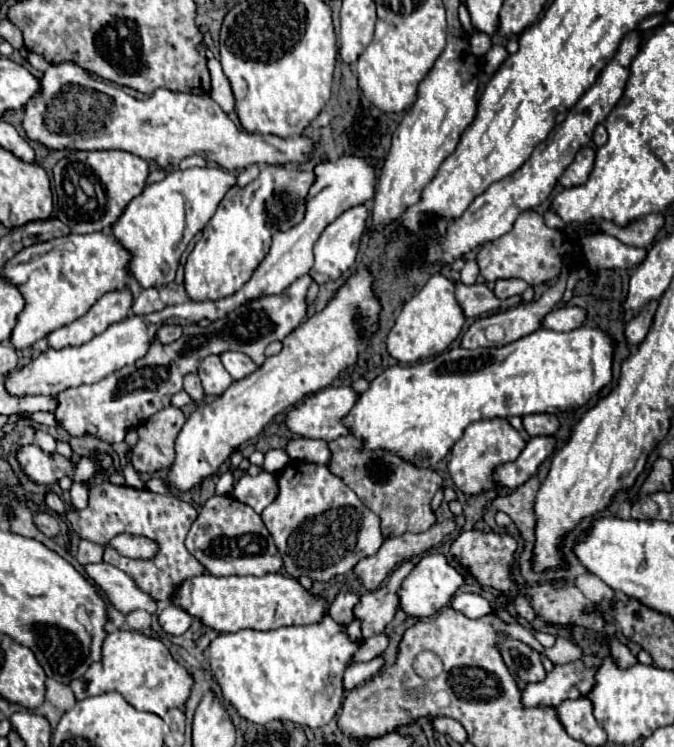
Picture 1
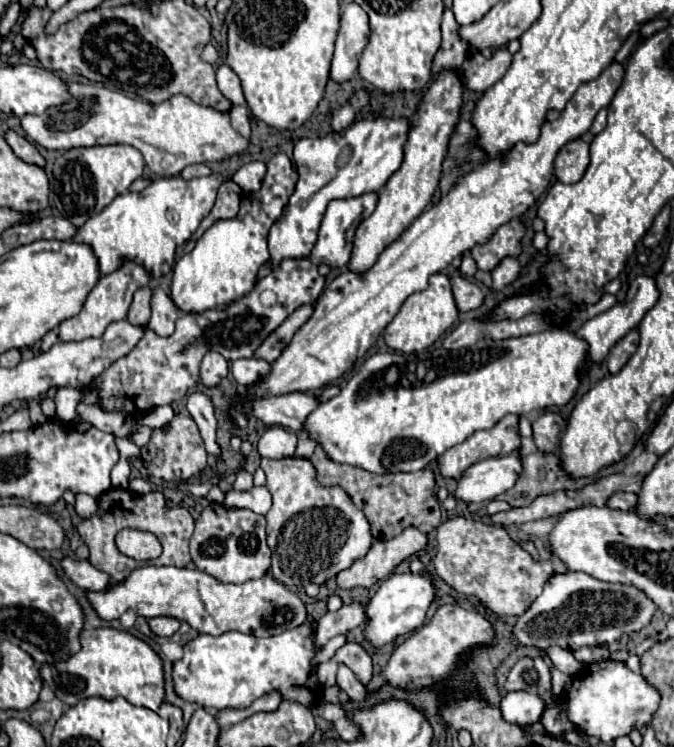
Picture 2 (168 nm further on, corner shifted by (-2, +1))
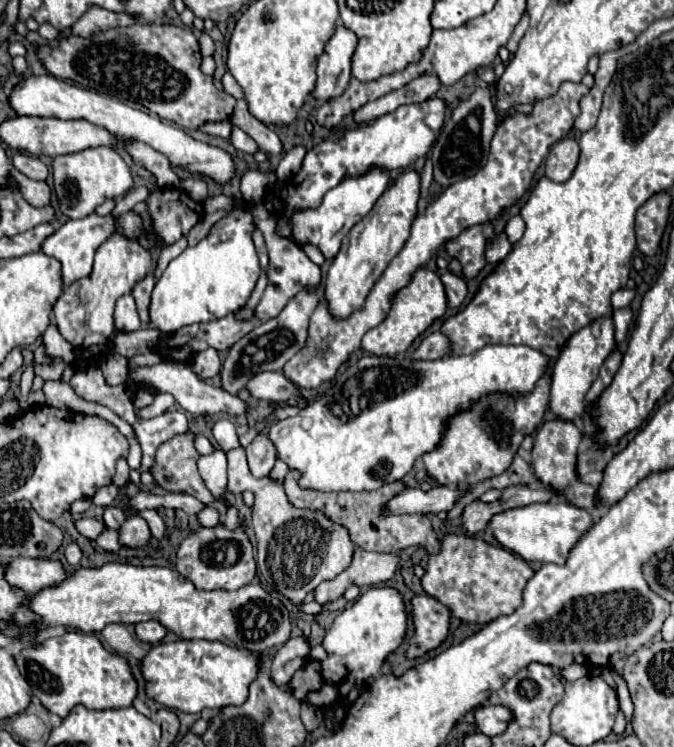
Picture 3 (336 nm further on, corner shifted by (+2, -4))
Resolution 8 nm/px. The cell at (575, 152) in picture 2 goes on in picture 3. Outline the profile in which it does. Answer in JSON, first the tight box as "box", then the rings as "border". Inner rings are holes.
{"box":[545,137,579,183],"border":[[[565,137],[551,145],[549,155],[545,159],[545,175],[555,183],[563,183],[573,175],[577,159],[579,159],[577,141],[571,137]]]}

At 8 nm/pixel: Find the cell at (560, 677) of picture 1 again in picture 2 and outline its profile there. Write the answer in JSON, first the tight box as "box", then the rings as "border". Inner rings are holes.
{"box":[499,692,545,724],"border":[[[507,692],[499,704],[501,714],[507,722],[513,724],[533,724],[541,720],[545,710],[545,700],[539,694],[529,692]]]}

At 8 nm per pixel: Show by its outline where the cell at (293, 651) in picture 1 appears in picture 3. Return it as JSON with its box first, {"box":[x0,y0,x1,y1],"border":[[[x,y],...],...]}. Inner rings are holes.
{"box":[141,639,257,713],"border":[[[191,639],[175,643],[159,643],[141,659],[145,693],[149,699],[185,713],[201,713],[201,709],[219,709],[239,705],[247,699],[249,683],[257,675],[257,657],[219,641]]]}

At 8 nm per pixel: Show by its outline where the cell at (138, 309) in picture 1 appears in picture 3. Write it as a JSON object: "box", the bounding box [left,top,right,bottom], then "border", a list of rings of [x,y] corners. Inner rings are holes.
{"box":[115,295,141,331],"border":[[[123,295],[115,303],[115,329],[117,331],[137,331],[141,329],[141,321],[137,315],[137,307],[131,295]]]}

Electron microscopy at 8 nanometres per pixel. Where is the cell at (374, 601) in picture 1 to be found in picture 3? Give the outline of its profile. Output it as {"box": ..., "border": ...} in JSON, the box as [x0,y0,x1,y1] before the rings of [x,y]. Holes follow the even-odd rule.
{"box":[271,637,309,687],"border":[[[305,637],[289,639],[283,647],[273,655],[271,663],[271,679],[277,687],[285,687],[291,675],[309,659],[309,643]]]}

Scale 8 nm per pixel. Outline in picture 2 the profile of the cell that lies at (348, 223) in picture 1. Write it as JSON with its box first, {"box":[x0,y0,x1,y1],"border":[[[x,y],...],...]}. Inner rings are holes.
{"box":[309,194,377,268],"border":[[[363,194],[357,198],[345,198],[345,200],[335,200],[331,202],[331,206],[325,212],[323,224],[319,228],[319,238],[315,242],[315,248],[309,256],[309,260],[317,266],[327,264],[329,268],[343,268],[347,266],[349,258],[351,258],[351,250],[353,250],[353,238],[355,238],[355,230],[361,224],[361,220],[365,220],[367,216],[371,216],[371,212],[375,210],[377,204],[377,194]]]}

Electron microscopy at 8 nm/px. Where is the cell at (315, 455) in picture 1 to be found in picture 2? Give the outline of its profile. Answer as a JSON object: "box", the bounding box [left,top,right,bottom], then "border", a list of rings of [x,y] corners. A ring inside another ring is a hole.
{"box":[257,426,297,458],"border":[[[271,426],[257,444],[257,450],[263,458],[287,458],[295,456],[297,438],[291,430],[283,430],[281,426]]]}

